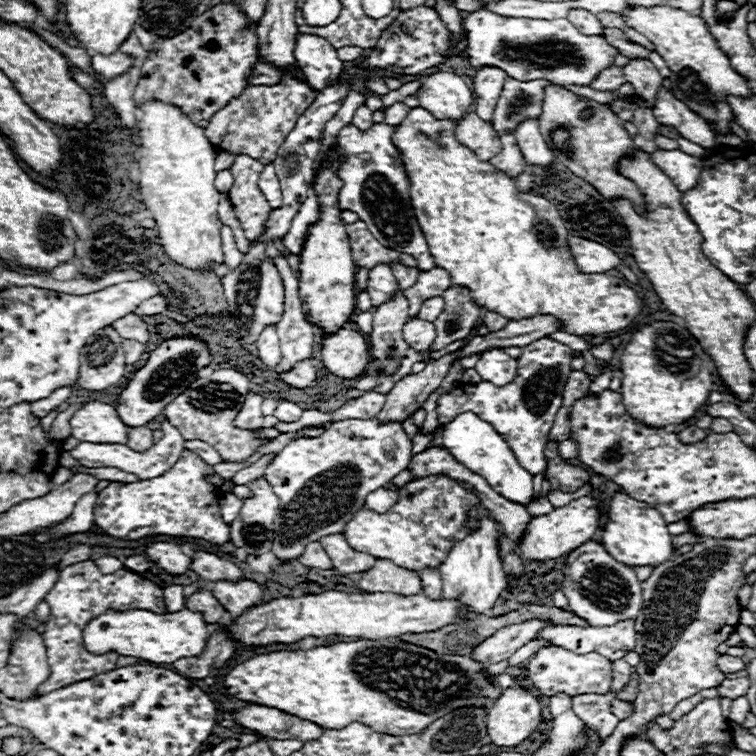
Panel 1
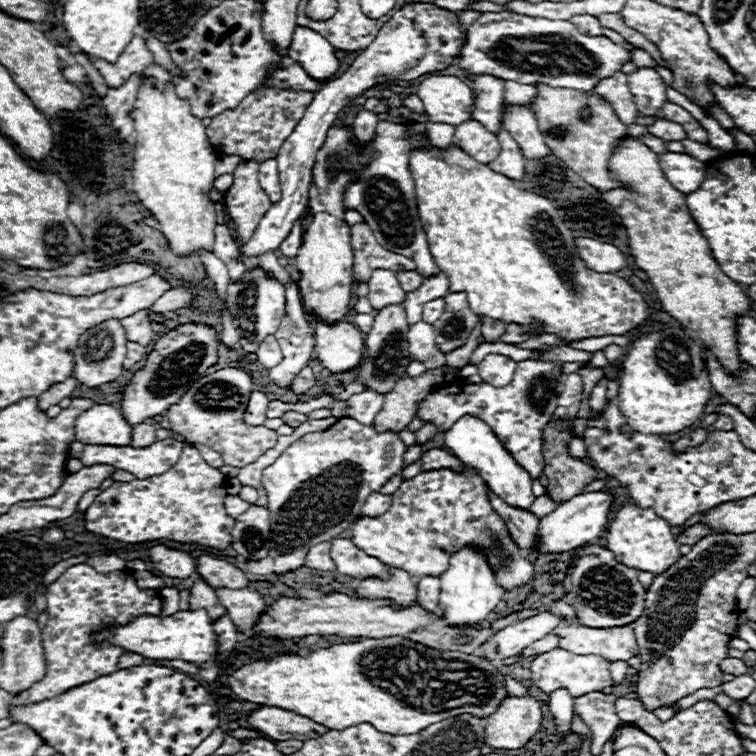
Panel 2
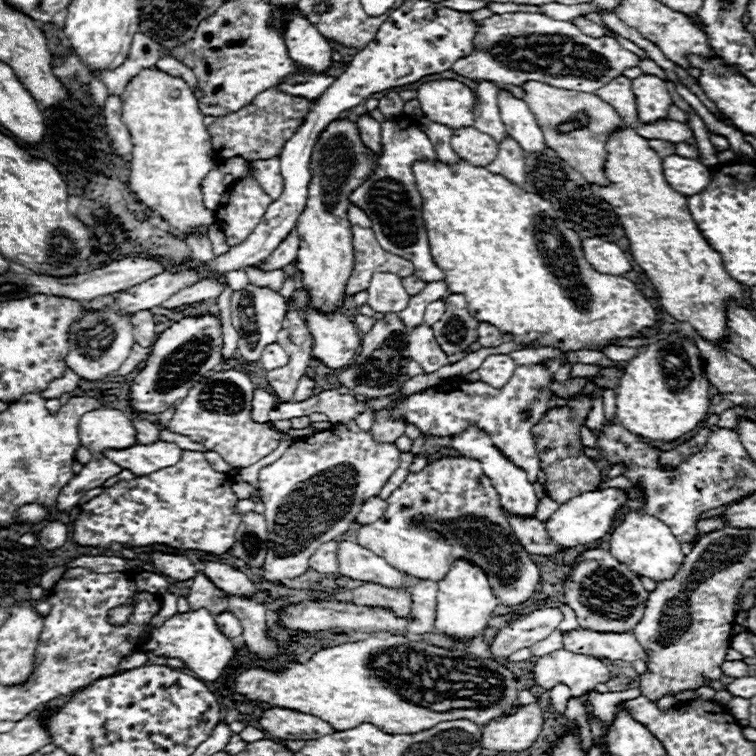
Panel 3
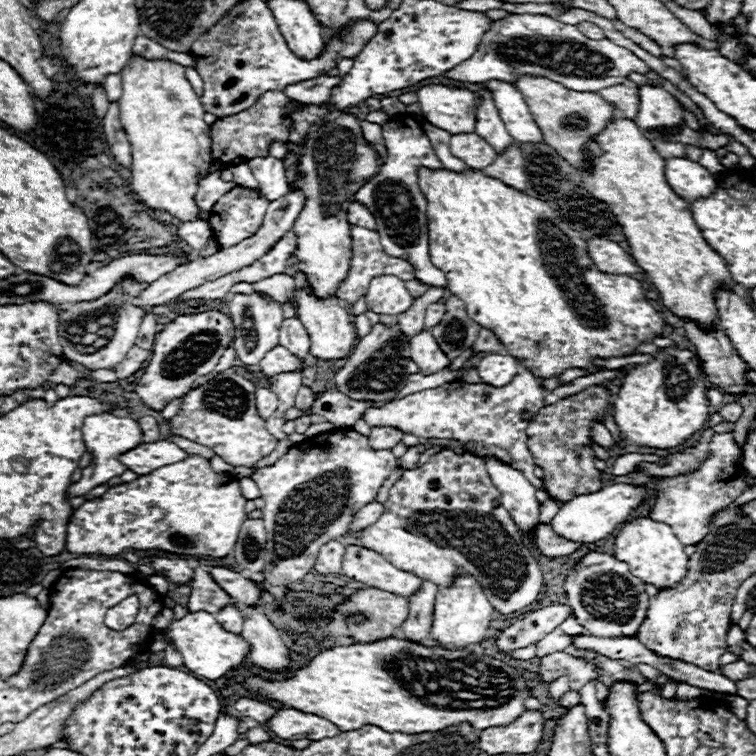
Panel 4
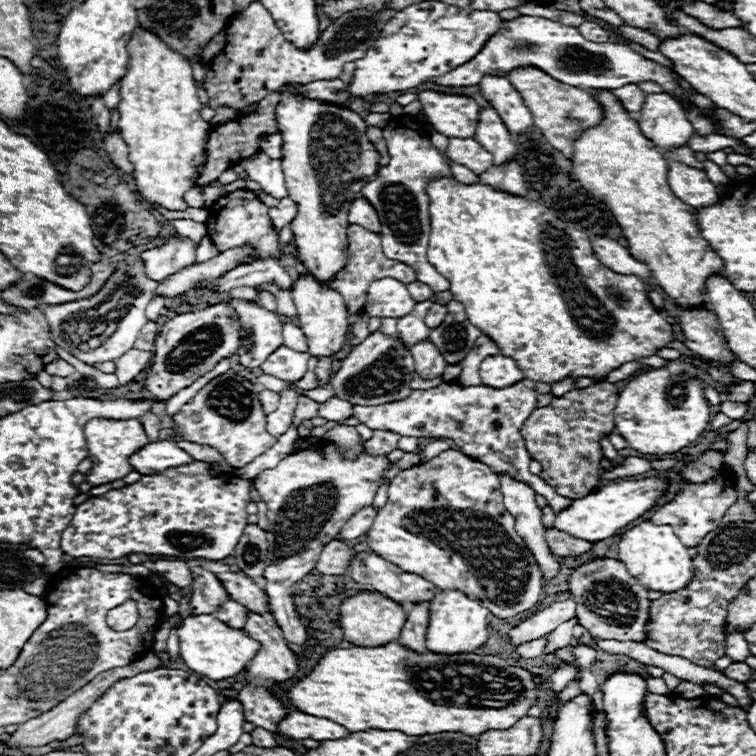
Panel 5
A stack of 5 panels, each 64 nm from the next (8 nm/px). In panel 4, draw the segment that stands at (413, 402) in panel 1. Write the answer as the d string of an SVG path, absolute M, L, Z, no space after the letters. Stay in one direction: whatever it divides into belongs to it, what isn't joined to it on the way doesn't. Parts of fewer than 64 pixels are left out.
M372 428L370 432L370 446L374 450L390 450L394 448L400 440L402 440L402 432L400 430L390 430L390 428Z

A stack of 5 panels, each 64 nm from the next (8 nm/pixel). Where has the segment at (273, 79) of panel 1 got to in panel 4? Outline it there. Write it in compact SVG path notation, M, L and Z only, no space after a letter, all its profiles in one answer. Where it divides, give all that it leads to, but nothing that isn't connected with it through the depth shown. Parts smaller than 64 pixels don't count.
M322 76L306 82L296 82L294 86L286 86L284 94L304 104L324 104L330 100L332 88L338 84L340 84L340 76Z

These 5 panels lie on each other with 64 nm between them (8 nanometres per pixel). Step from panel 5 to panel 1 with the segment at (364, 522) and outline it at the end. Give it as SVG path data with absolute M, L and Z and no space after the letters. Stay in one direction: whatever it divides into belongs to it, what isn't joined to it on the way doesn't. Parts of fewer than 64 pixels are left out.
M378 488L378 490L374 490L374 492L368 494L368 498L366 498L366 508L382 514L382 512L390 510L390 506L392 506L396 500L398 500L398 492L390 492L390 490Z

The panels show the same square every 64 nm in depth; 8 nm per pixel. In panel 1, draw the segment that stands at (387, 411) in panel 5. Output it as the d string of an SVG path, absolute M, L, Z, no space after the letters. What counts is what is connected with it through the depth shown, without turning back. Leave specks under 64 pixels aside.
M546 338L534 340L532 344L524 346L524 354L518 360L518 378L510 382L510 386L494 386L492 382L480 382L480 384L462 384L458 388L452 388L450 392L442 394L438 398L438 422L440 426L446 426L462 412L474 412L482 420L490 422L498 434L506 440L510 450L514 450L514 456L518 462L530 470L530 474L540 474L546 470L546 458L544 458L544 446L546 436L552 428L554 416L562 406L562 390L570 376L570 348Z

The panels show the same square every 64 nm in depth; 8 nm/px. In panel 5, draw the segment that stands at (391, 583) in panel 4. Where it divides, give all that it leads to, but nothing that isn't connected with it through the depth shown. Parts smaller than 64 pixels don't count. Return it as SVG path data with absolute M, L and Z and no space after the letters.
M354 554L348 568L348 576L360 584L370 584L372 590L378 590L400 604L414 604L426 600L430 602L434 600L436 592L440 592L426 578L404 572L376 554Z

